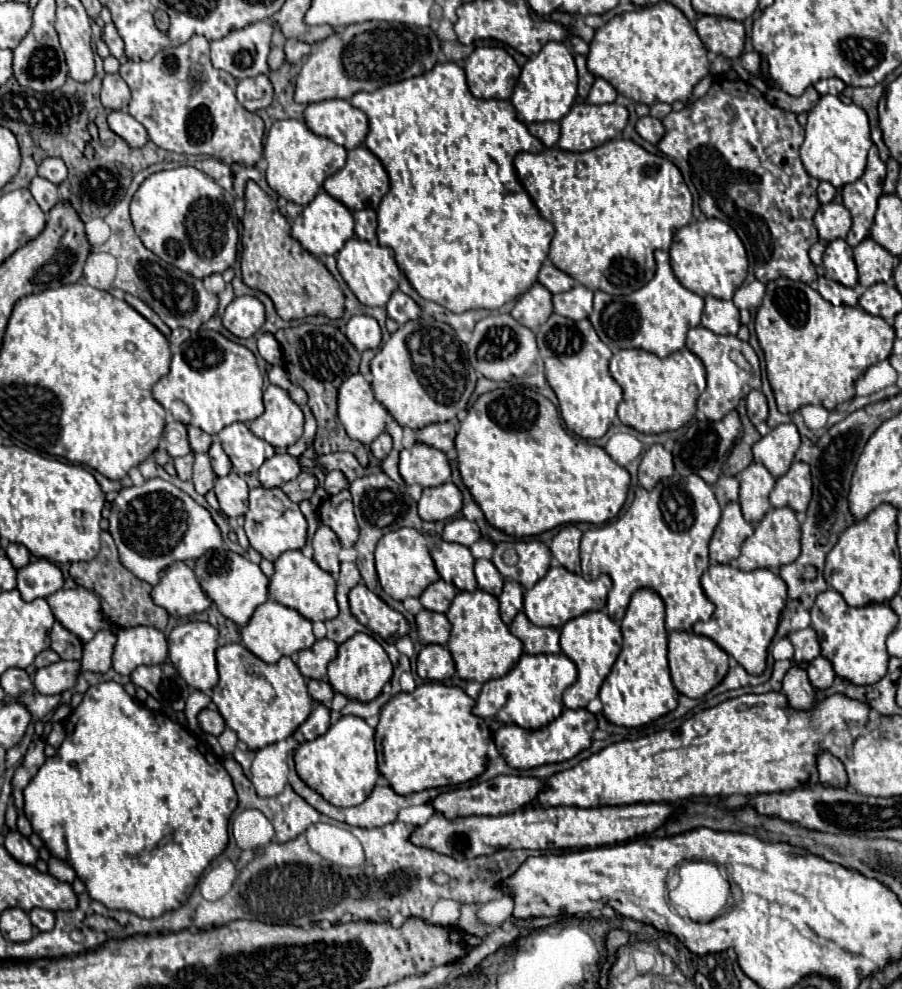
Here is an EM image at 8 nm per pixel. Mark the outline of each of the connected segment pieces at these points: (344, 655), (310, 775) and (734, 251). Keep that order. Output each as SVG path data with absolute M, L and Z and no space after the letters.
M368 633L352 635L348 641L338 645L336 657L328 663L328 683L334 687L334 691L346 695L348 699L358 701L376 699L384 683L390 681L390 677L392 677L392 663L382 645Z
M354 715L340 717L334 725L330 725L328 733L298 745L294 751L294 763L300 779L336 807L360 805L380 777L374 749L374 729Z
M694 219L682 229L678 229L670 247L670 263L678 281L686 289L702 297L712 295L716 299L732 299L734 291L744 283L748 275L748 259L744 245L736 231L720 219Z

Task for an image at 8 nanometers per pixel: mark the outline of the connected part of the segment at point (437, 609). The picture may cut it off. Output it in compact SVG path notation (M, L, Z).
M442 579L432 583L422 595L420 595L420 603L424 605L424 609L434 611L434 613L446 613L452 599L454 599L456 591L452 585L444 583Z

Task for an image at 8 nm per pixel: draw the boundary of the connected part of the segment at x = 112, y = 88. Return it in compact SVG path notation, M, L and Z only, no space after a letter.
M106 73L102 79L102 93L100 93L102 105L110 111L126 109L130 101L130 89L126 81L120 77L120 73Z

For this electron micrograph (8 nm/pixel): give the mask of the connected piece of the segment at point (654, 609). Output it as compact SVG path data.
M638 589L626 615L620 623L624 643L622 653L618 655L610 675L600 687L600 701L604 705L602 715L612 725L622 727L640 727L650 721L660 719L678 705L678 693L670 679L666 649L668 649L668 631L664 627L664 603L652 589Z

